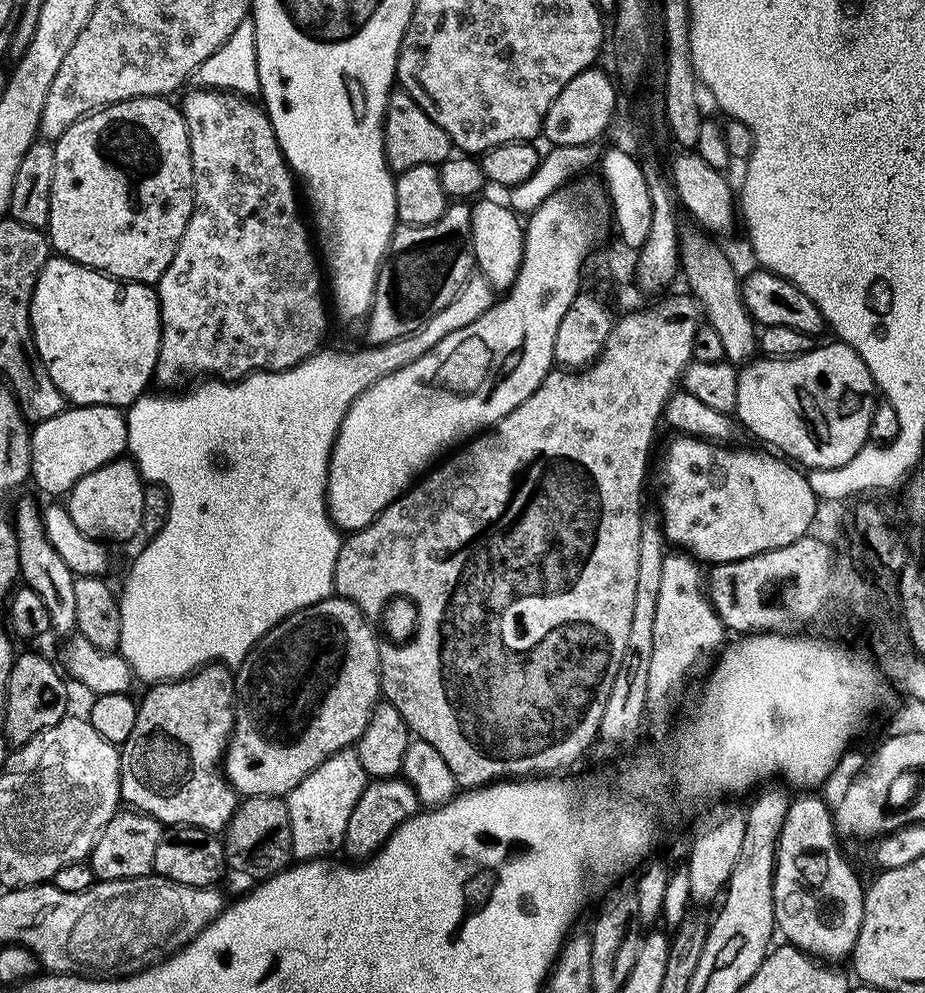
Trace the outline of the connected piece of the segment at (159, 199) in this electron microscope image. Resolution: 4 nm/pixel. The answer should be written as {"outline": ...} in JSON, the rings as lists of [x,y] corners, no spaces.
{"outline":[[[139,96],[133,100],[123,100],[108,108],[100,108],[88,116],[83,116],[66,134],[62,134],[54,142],[54,182],[50,186],[50,218],[46,235],[55,255],[64,256],[75,264],[92,268],[96,272],[113,277],[121,282],[135,282],[155,286],[159,284],[162,274],[166,274],[166,266],[174,258],[174,250],[178,250],[178,242],[186,230],[192,217],[192,201],[194,185],[192,183],[192,155],[190,154],[190,134],[186,130],[183,111],[172,105],[171,99],[163,96]]]}

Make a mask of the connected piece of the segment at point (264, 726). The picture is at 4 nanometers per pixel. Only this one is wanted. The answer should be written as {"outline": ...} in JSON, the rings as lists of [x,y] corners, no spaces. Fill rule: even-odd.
{"outline":[[[333,594],[326,600],[319,600],[317,604],[311,604],[309,608],[298,610],[290,614],[286,619],[279,620],[256,645],[248,651],[248,656],[235,669],[236,683],[236,721],[232,727],[232,737],[228,739],[228,749],[224,751],[223,769],[224,775],[228,777],[232,787],[236,789],[241,797],[245,796],[283,796],[287,797],[289,792],[306,778],[326,758],[334,754],[351,749],[366,730],[366,726],[372,718],[378,701],[381,699],[380,691],[380,655],[378,646],[381,641],[376,637],[376,632],[371,628],[369,617],[362,614],[362,610],[354,602],[342,600]]]}

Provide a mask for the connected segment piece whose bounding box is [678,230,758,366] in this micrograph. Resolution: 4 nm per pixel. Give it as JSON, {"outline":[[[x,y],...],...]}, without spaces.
{"outline":[[[701,231],[683,233],[680,236],[680,262],[682,276],[688,279],[687,291],[696,297],[707,323],[722,341],[724,360],[729,364],[743,366],[758,352],[758,328],[741,298],[738,276],[720,248],[715,248]]]}

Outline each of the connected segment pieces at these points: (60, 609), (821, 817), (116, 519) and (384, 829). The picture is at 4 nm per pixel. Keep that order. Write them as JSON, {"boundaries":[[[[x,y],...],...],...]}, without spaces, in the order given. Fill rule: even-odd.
{"boundaries":[[[[28,496],[17,499],[13,511],[13,527],[16,529],[16,541],[18,542],[18,560],[21,581],[25,587],[34,590],[48,612],[48,622],[51,631],[71,635],[75,631],[77,618],[75,617],[75,595],[74,580],[75,573],[72,573],[66,562],[55,553],[54,546],[51,546],[46,538],[44,520],[40,506]]],[[[804,794],[801,800],[793,799],[788,806],[788,813],[786,814],[786,822],[782,826],[782,834],[776,840],[776,869],[774,870],[774,918],[776,919],[776,928],[778,929],[785,941],[807,952],[810,956],[815,956],[825,962],[840,962],[836,960],[847,961],[852,955],[854,946],[858,942],[858,930],[862,930],[862,918],[864,917],[864,893],[866,891],[865,885],[860,885],[860,880],[856,877],[854,869],[848,865],[846,857],[840,853],[840,848],[836,845],[838,841],[837,833],[834,831],[834,812],[824,800],[819,800],[818,797],[812,796],[816,794]]],[[[130,458],[112,460],[106,466],[100,467],[90,474],[86,474],[72,487],[66,498],[66,507],[74,526],[86,534],[104,542],[110,540],[128,540],[132,536],[138,536],[141,531],[143,499],[145,497],[145,483],[136,468],[136,464]]],[[[369,779],[365,783],[358,802],[354,802],[354,810],[350,810],[350,822],[346,822],[342,852],[348,855],[345,857],[356,862],[363,862],[369,856],[375,856],[376,851],[390,838],[390,834],[394,834],[394,830],[398,830],[402,822],[415,816],[421,808],[420,799],[416,797],[416,789],[407,779]]]]}

